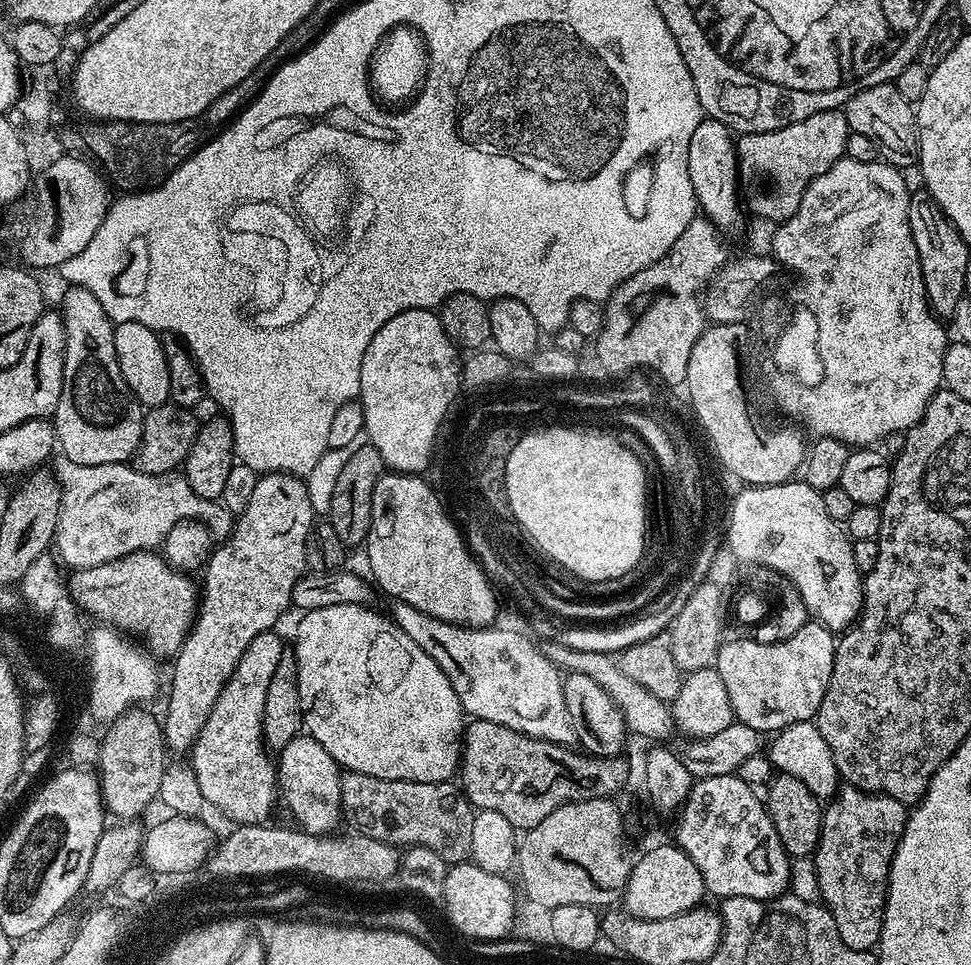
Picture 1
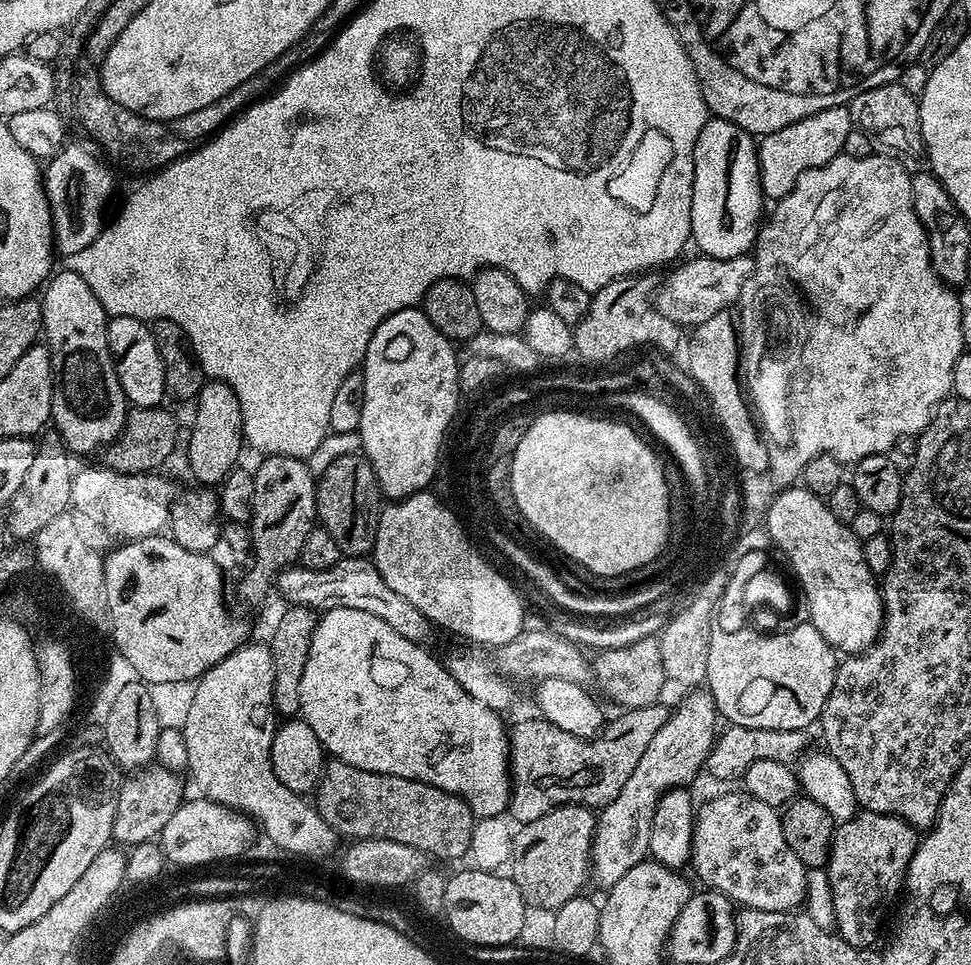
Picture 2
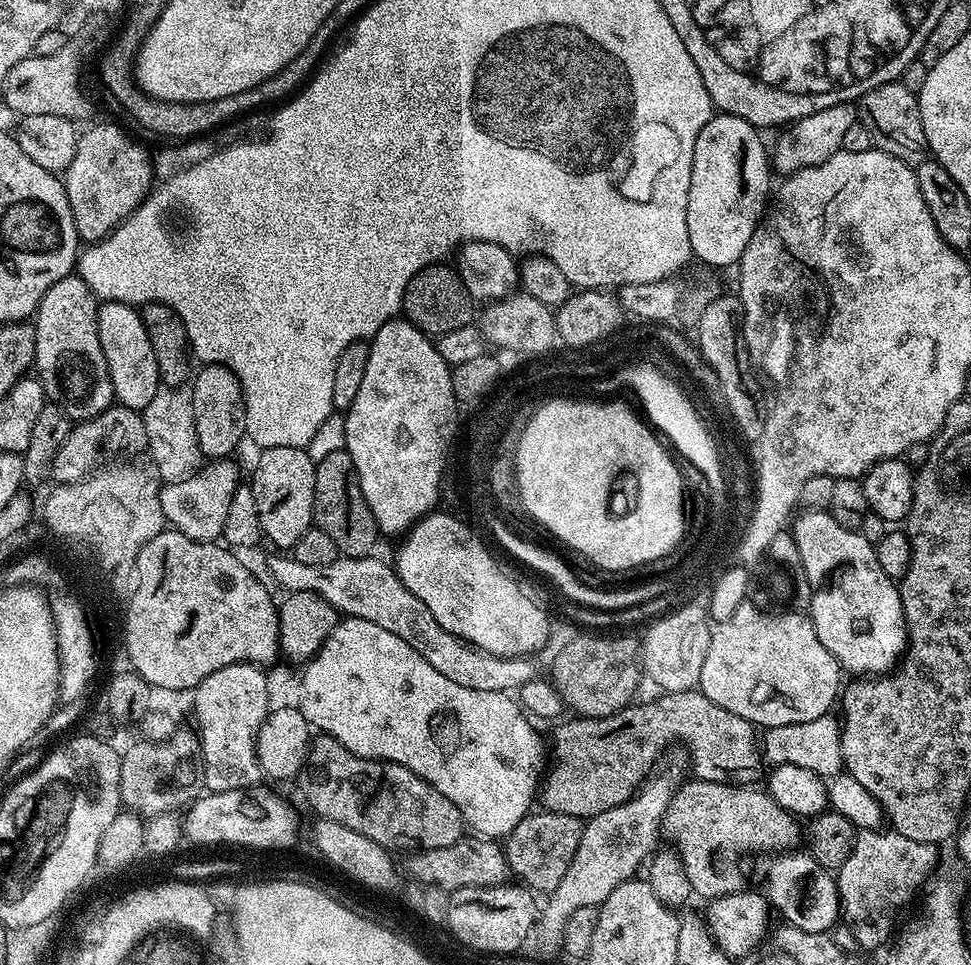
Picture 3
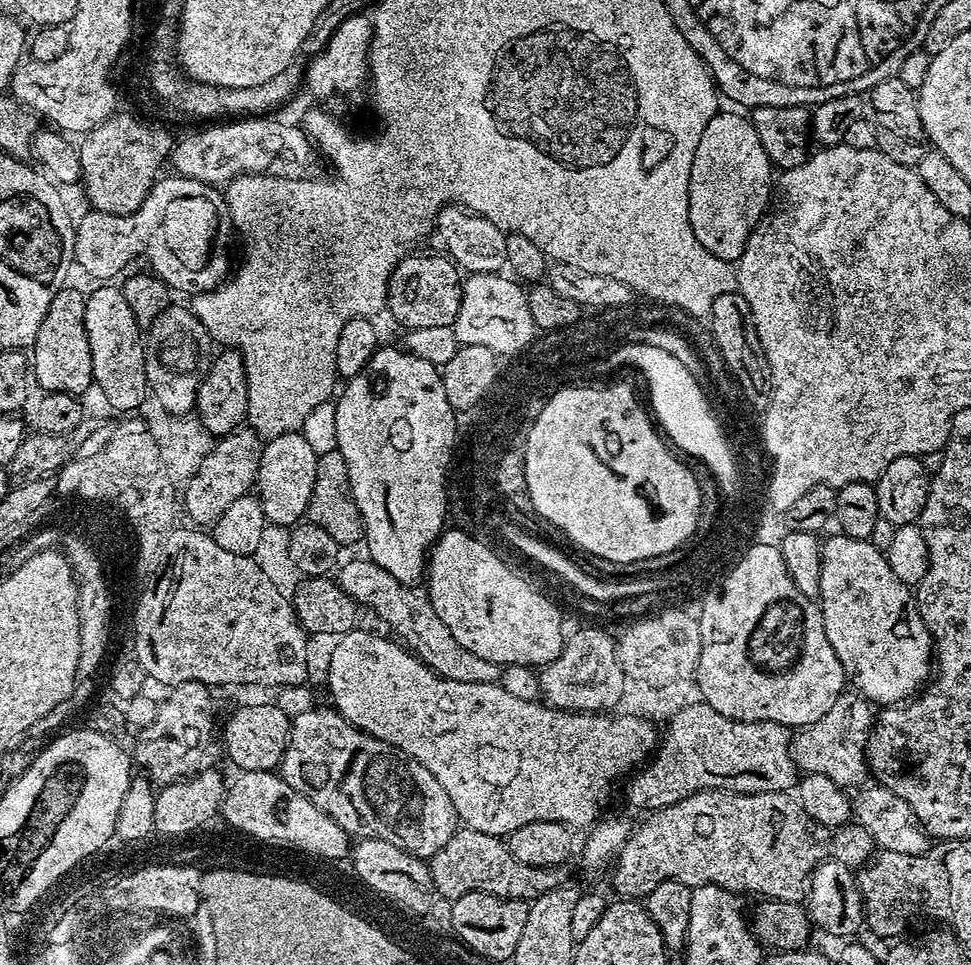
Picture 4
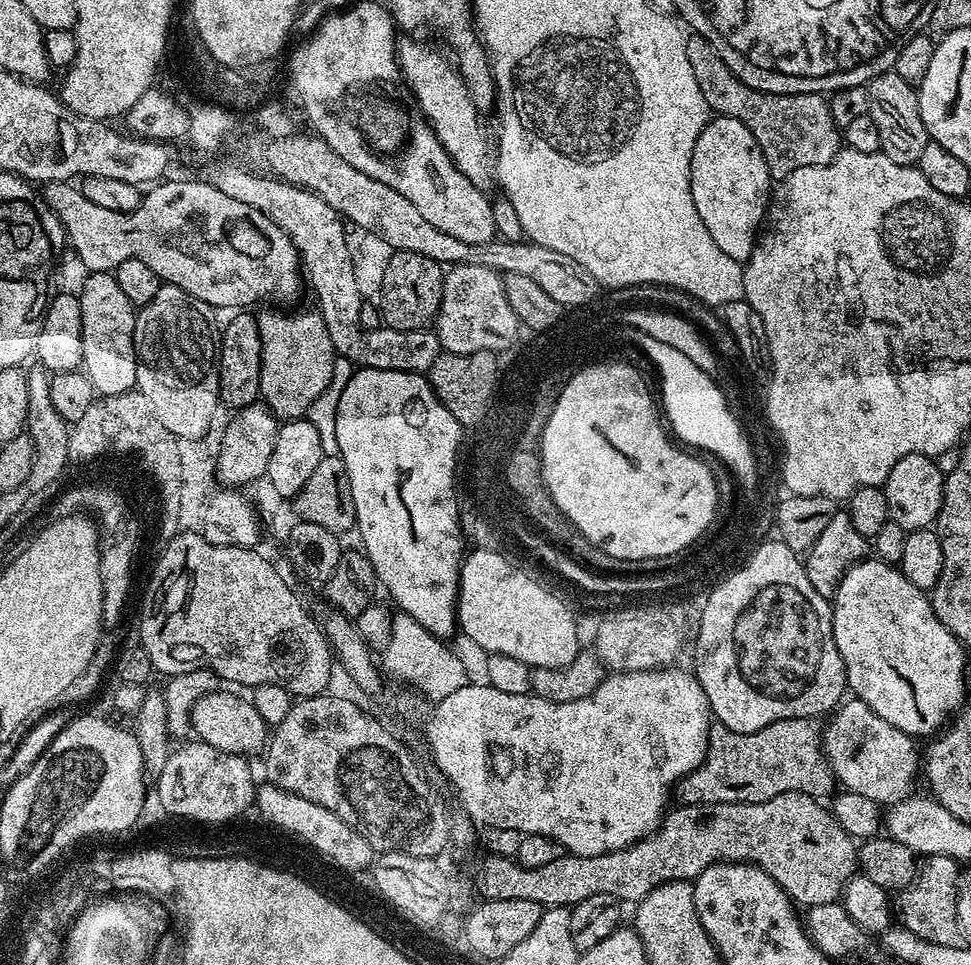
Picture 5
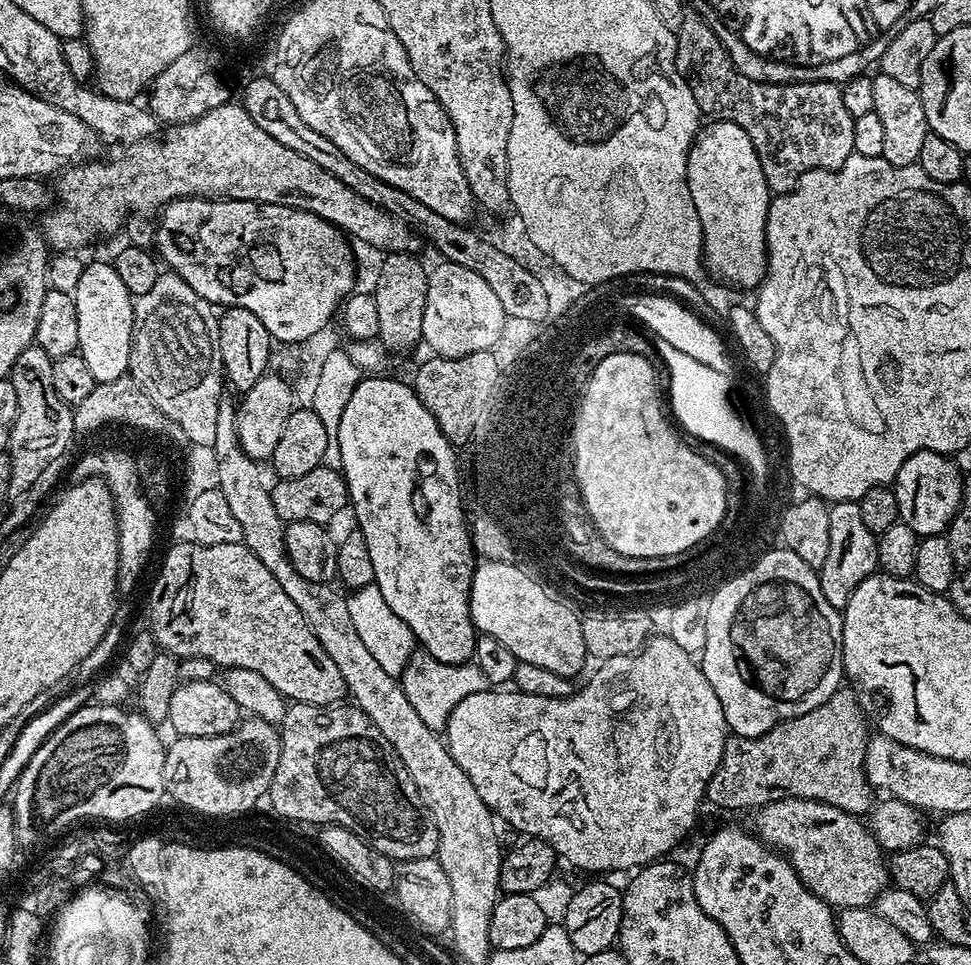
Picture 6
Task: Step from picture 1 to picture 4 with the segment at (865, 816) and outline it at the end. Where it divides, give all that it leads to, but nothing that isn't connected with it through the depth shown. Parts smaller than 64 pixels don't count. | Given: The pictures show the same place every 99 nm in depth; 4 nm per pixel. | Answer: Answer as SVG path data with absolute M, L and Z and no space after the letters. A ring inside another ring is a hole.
M880 850L859 869L856 884L860 887L864 899L864 922L869 931L885 938L900 938L915 920L942 920L942 922L950 920L949 875L946 874L946 867L943 866L941 857L932 855L894 854Z

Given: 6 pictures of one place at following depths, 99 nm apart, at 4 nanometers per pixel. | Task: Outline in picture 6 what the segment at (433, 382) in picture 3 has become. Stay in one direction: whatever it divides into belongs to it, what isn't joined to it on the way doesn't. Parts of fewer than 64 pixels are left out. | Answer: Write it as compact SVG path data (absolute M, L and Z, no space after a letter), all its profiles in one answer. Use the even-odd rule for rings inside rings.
M368 374L358 382L358 386L354 390L354 394L350 394L350 402L346 406L346 411L342 413L342 422L339 424L335 435L338 438L338 446L342 450L342 471L344 474L344 481L346 481L348 484L350 508L351 511L356 511L355 527L364 535L366 550L370 550L370 562L374 562L374 574L376 575L374 582L378 586L378 590L382 590L382 598L386 598L386 603L390 606L390 610L394 610L394 614L398 614L398 618L402 618L402 622L406 622L406 626L410 626L410 630L412 631L413 636L416 638L417 645L422 646L423 651L428 652L434 658L438 658L438 662L446 662L447 664L466 664L469 663L469 661L471 661L476 655L476 638L478 633L476 630L476 624L472 620L470 598L468 595L472 593L472 576L476 573L478 557L472 547L472 539L469 536L468 522L465 519L464 502L460 497L460 489L462 487L462 472L459 467L455 470L455 472L452 472L453 468L458 466L458 459L456 459L457 449L442 434L442 430L438 426L438 422L434 418L434 414L430 414L430 410L426 410L426 406L422 406L422 402L418 398L415 387L413 387L411 383L403 384L403 382L400 380L391 380L389 376L390 375L388 374Z

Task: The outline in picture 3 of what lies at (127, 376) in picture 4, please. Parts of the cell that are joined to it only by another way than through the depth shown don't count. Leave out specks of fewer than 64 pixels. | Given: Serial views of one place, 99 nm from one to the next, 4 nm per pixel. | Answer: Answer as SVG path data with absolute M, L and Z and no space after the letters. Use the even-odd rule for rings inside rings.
M117 300L103 301L96 313L98 338L102 342L102 354L106 354L106 366L110 370L115 403L143 410L150 405L155 392L161 386L154 346L150 346L143 315L133 305Z

